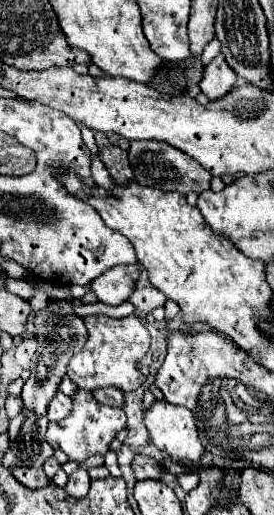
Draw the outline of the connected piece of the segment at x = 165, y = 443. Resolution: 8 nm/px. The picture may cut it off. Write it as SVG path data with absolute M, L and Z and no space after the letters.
M154 402L144 414L144 422L156 448L166 452L172 460L196 464L202 458L204 446L190 410L170 402Z

